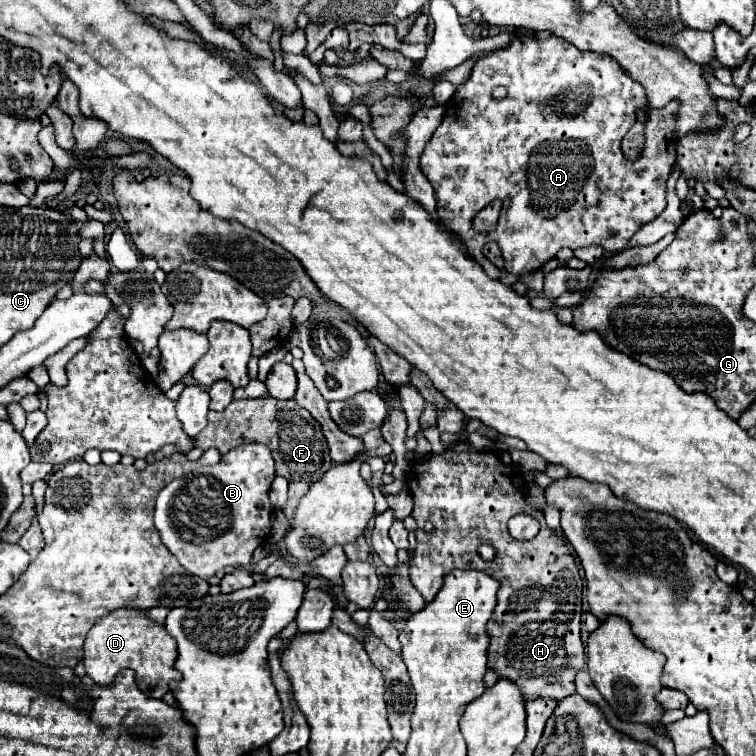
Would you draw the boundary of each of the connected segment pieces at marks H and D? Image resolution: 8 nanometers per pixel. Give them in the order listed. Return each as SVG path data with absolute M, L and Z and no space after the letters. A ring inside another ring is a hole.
M458 442L452 448L446 448L442 454L428 454L418 458L416 464L406 472L408 492L414 498L412 516L416 520L416 552L410 564L408 578L414 588L422 594L424 602L432 602L440 592L444 578L460 568L460 570L482 570L492 578L498 578L500 588L496 592L496 608L492 618L486 624L486 634L490 638L488 646L488 668L496 672L498 680L510 680L522 690L522 698L552 698L556 702L564 700L566 696L574 694L574 678L586 664L586 648L580 638L580 612L582 612L582 580L578 572L578 560L574 548L566 544L566 538L558 536L556 530L548 528L544 522L544 514L538 508L532 508L524 498L524 478L514 466L510 470L504 464L504 458L496 448L478 450L470 442ZM516 514L530 514L536 516L540 522L540 532L536 538L522 542L514 540L508 532L508 520ZM424 522L432 522L436 526L434 532L426 534L422 530ZM490 544L496 548L496 558L486 562L478 556L478 546ZM530 622L550 622L552 628L522 628Z
M124 608L112 610L100 620L96 620L96 624L90 628L86 642L84 642L84 666L86 666L88 676L94 682L108 686L112 684L118 670L130 669L135 672L137 680L143 684L144 692L151 698L162 698L168 692L168 682L180 680L180 674L174 670L174 662L176 662L176 640L166 632L164 624L150 620L146 612L134 610L134 608L132 610L124 610Z

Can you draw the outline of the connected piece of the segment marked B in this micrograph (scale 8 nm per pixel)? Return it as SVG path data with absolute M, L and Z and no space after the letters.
M240 444L232 448L228 454L220 458L214 466L204 466L184 474L182 478L174 478L168 486L164 486L156 498L154 508L154 526L160 534L162 544L178 558L178 562L194 576L210 578L218 570L234 568L234 564L248 566L252 560L252 552L264 544L272 526L272 506L268 500L268 492L274 482L274 460L270 448L264 444Z

